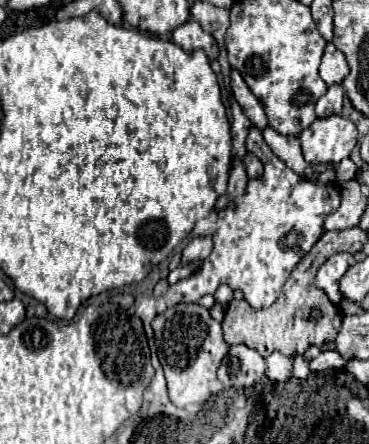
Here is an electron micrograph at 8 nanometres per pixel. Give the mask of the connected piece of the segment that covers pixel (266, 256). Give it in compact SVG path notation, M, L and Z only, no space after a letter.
M254 125L246 137L246 149L264 163L264 175L260 179L250 179L246 193L238 199L238 203L218 213L218 229L214 237L198 237L184 247L182 265L204 261L190 277L169 287L164 296L168 307L196 303L206 293L214 293L222 283L232 289L240 289L252 307L270 307L282 293L282 285L294 265L324 233L324 219L328 213L340 207L340 191L336 187L316 185L288 169L272 153L262 139L262 131Z

